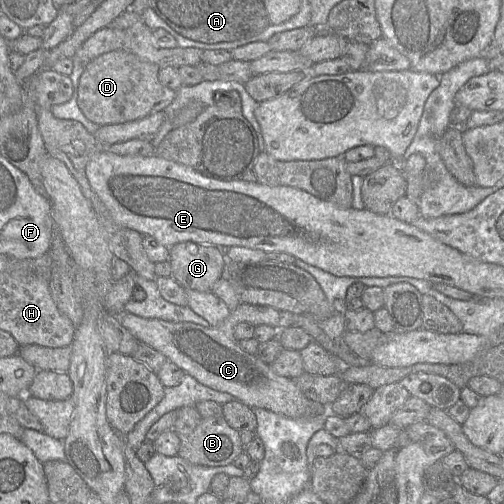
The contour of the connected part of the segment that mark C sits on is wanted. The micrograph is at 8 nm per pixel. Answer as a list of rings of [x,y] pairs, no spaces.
[[[241,303],[231,310],[228,317],[218,326],[209,327],[192,322],[144,318],[130,313],[120,315],[119,322],[141,344],[149,345],[161,352],[201,384],[227,392],[251,408],[264,408],[290,418],[316,416],[309,413],[310,399],[302,393],[295,379],[276,374],[270,365],[257,355],[244,351],[235,338],[234,328],[240,322],[249,322],[254,326],[282,325],[280,311],[273,307]]]

